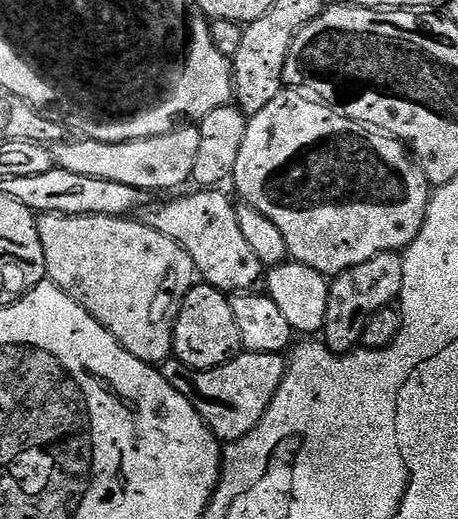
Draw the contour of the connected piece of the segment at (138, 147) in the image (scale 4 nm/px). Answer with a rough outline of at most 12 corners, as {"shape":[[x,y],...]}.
{"shape":[[198,126],[54,144],[56,167],[140,193],[190,184]]}

